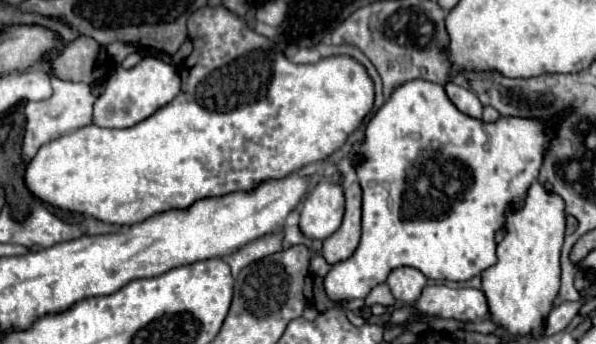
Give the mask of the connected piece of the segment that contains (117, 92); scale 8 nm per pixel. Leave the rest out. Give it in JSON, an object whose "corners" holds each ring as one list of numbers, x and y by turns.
{"corners":[[144,57,136,67,122,69,120,65,112,69,106,79,104,93,94,103,94,125,98,127,132,127,142,119,150,117,154,111,170,103,180,91,180,77,176,69,162,59]]}

